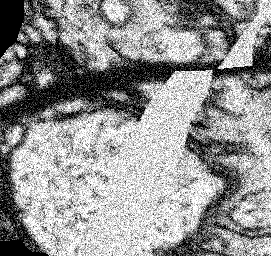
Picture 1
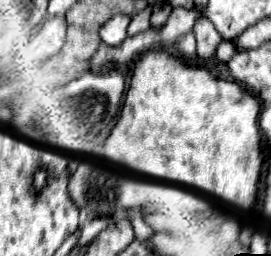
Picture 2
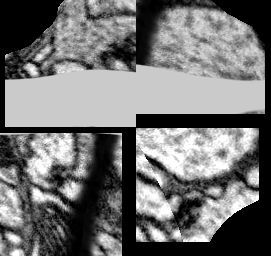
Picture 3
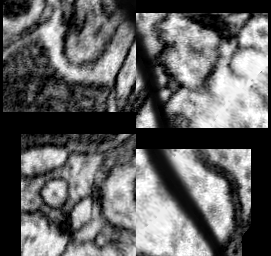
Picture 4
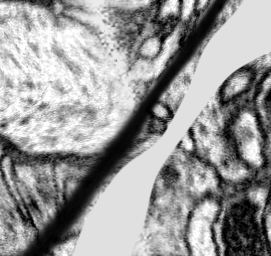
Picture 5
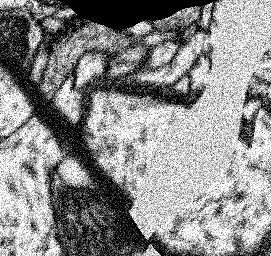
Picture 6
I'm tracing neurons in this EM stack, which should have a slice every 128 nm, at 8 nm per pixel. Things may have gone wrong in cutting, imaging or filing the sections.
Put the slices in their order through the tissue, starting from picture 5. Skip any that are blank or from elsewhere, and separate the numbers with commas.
5, 1, 3, 4, 2, 6

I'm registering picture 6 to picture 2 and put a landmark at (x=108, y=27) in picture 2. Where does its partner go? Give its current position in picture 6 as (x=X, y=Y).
(x=85, y=62)

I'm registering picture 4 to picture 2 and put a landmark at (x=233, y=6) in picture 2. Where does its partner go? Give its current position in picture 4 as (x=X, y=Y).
(x=197, y=48)

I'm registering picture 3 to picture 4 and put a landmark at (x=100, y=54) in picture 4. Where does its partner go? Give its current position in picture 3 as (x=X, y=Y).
(x=77, y=165)

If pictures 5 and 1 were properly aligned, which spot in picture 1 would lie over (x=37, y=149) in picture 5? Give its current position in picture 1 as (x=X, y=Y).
(x=183, y=225)

